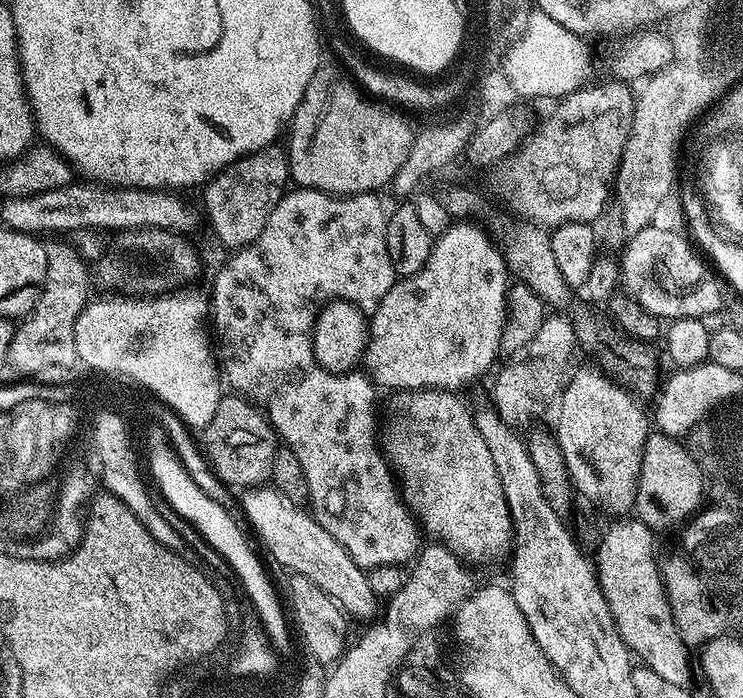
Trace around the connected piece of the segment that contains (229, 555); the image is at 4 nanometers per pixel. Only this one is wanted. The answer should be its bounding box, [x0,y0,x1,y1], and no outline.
[146,426,281,622]

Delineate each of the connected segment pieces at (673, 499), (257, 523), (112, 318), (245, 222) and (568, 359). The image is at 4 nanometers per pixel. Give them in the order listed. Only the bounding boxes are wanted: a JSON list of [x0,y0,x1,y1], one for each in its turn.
[[638,434,699,525],[242,486,378,622],[74,286,222,430],[201,144,290,250],[491,315,578,426]]

